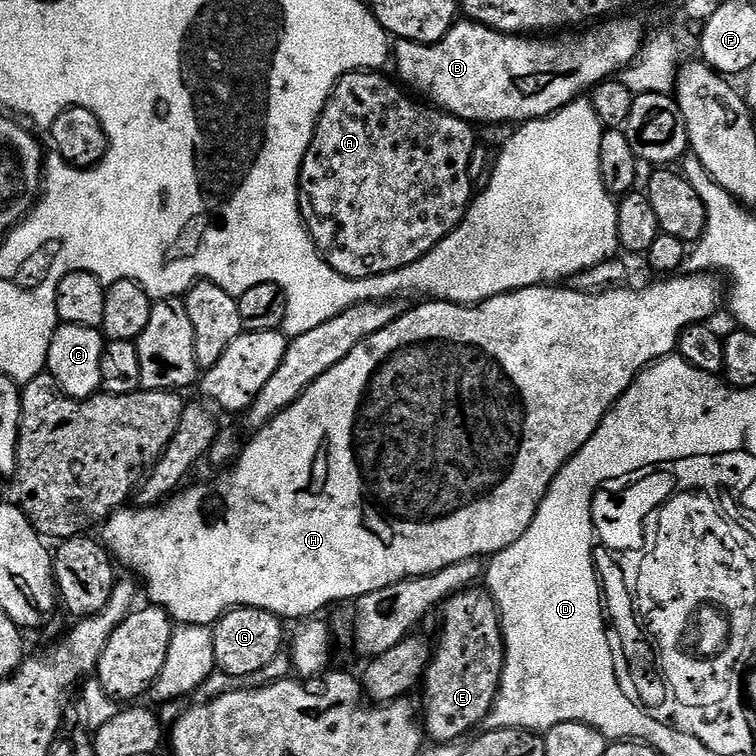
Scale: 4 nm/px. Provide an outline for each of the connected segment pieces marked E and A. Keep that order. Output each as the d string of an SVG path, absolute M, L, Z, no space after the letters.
M480 586L466 588L445 600L439 616L440 637L434 640L432 661L422 679L422 727L429 741L452 744L475 733L494 706L504 673L504 635L498 606Z
M361 70L346 74L339 80L336 89L332 91L322 110L320 120L312 135L312 141L300 167L300 216L304 219L304 225L308 227L308 232L316 244L316 251L319 252L320 257L335 272L346 278L370 278L378 274L390 274L402 270L402 266L410 266L410 262L418 262L418 258L422 258L430 250L434 250L434 246L438 246L438 242L446 239L464 221L468 205L474 199L474 183L470 178L470 164L471 156L478 146L478 140L472 133L473 125L469 121L459 120L457 116L451 116L450 113L435 106L429 106L419 99L411 100L407 96L409 93L395 79L387 80L386 77L380 75L384 74L376 70Z

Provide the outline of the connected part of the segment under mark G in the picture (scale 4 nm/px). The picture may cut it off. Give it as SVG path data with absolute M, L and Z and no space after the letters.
M236 608L232 612L227 612L222 619L217 620L212 628L214 642L214 658L216 659L216 668L223 672L226 676L233 678L250 678L258 670L262 670L266 666L270 666L270 662L274 662L276 656L281 655L283 646L286 644L286 636L284 640L284 628L280 617L270 614L266 610L258 610L257 608Z

